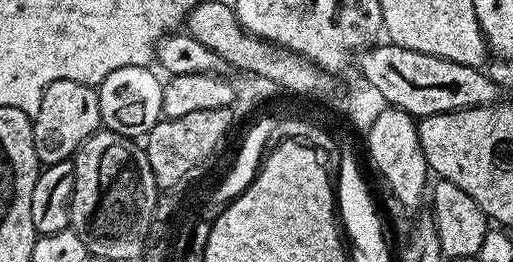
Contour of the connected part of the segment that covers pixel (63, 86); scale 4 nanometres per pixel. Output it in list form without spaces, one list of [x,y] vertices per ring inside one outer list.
[[[71,79],[52,81],[43,91],[41,106],[32,123],[35,155],[42,166],[70,160],[82,143],[102,128],[96,88]]]

